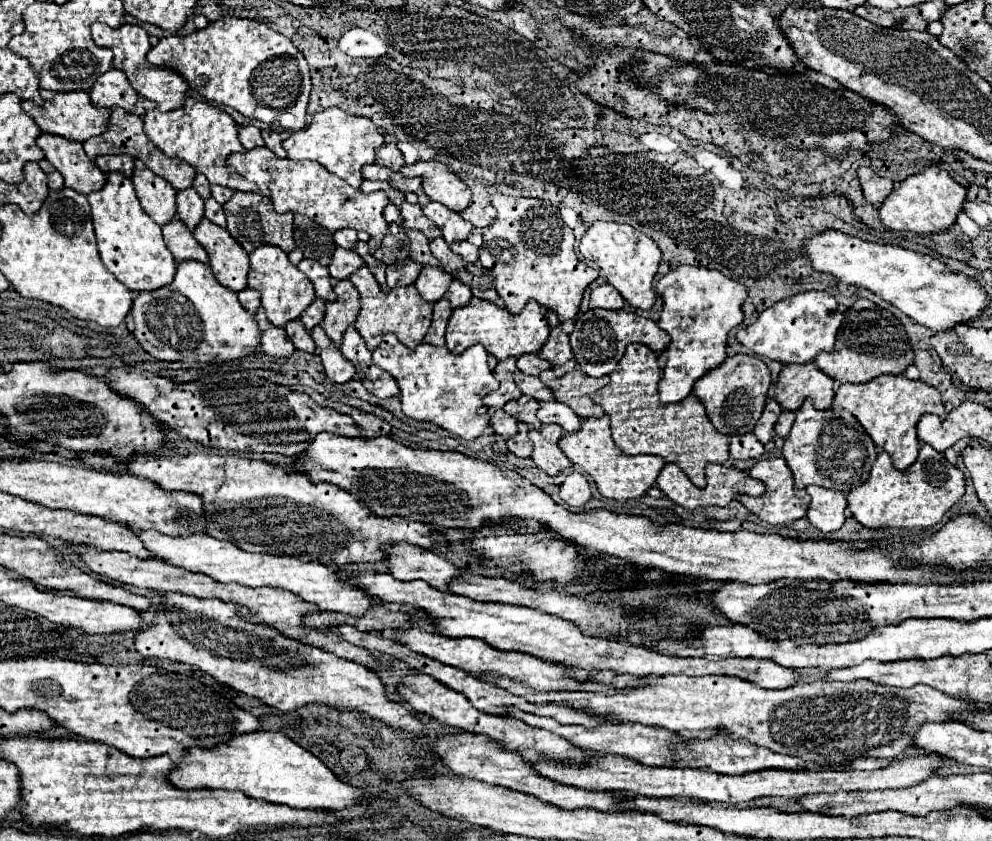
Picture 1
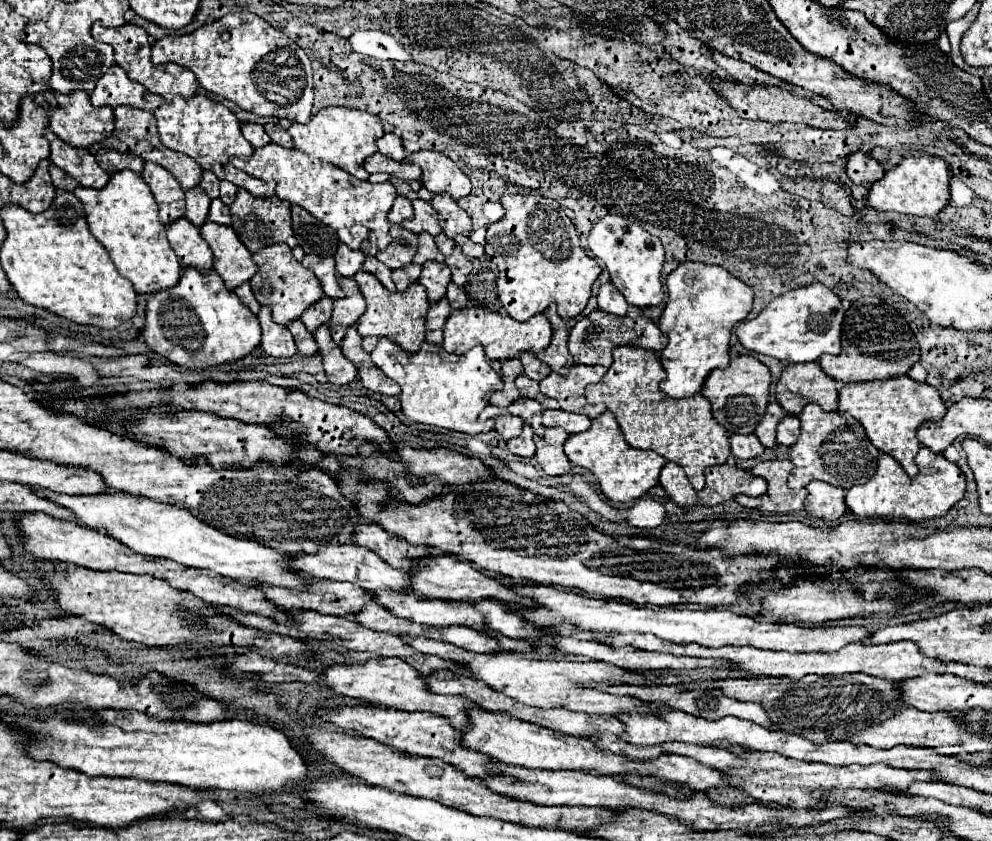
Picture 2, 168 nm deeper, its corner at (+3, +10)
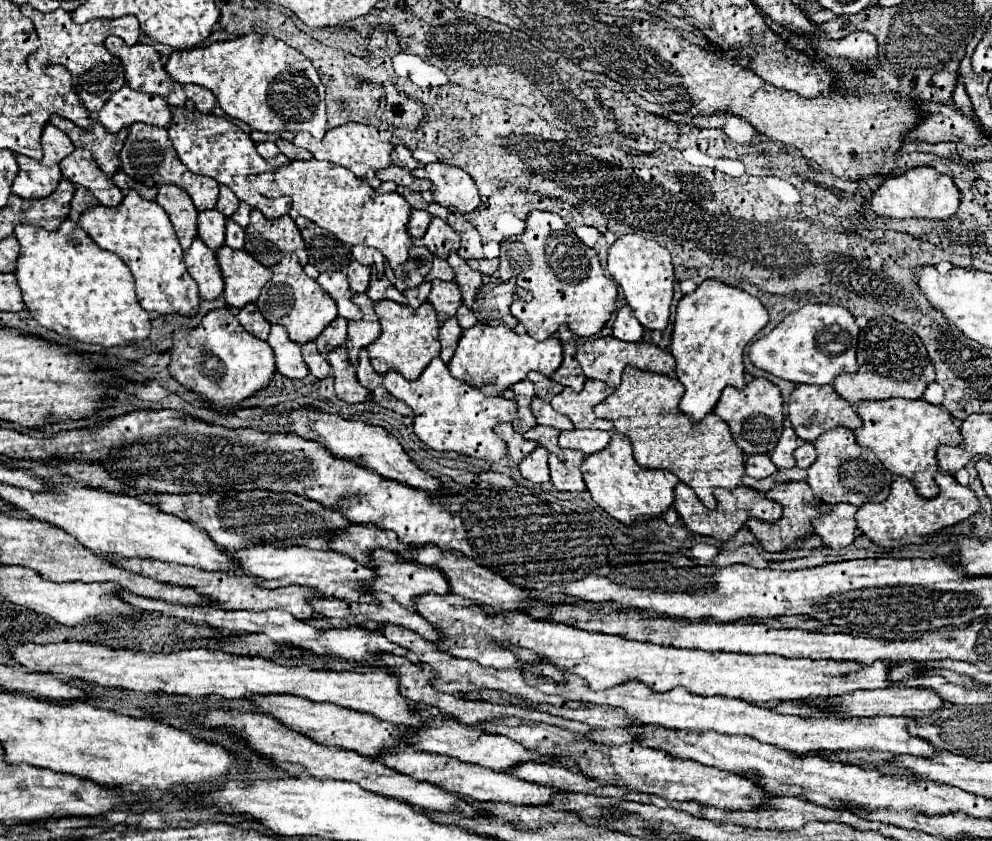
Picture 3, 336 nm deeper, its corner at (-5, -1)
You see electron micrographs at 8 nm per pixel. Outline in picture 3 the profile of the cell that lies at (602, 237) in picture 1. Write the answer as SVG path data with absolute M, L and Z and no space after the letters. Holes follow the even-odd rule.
M623 235L609 247L607 275L611 275L619 283L629 307L643 327L657 331L663 331L667 327L675 277L671 255L665 247L639 235Z

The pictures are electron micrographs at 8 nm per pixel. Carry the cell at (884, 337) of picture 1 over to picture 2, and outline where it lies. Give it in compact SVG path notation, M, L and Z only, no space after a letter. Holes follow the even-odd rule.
M865 298L851 304L843 322L841 336L843 354L823 354L819 364L823 372L839 382L865 382L887 380L891 376L905 376L915 362L919 362L919 344L905 318L889 304L877 302L877 298Z

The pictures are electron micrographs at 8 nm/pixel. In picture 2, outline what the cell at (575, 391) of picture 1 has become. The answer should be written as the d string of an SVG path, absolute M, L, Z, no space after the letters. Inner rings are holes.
M575 364L575 366L571 366L567 376L559 376L557 372L551 372L547 378L543 378L539 382L539 386L541 386L541 392L545 396L555 398L561 404L561 410L585 414L589 418L597 418L605 412L605 406L587 404L583 394L585 394L587 384L599 382L605 372L607 370L601 366Z

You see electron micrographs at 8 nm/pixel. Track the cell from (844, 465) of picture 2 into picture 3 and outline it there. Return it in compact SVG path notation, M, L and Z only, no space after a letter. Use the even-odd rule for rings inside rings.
M835 427L821 433L815 439L817 459L807 467L807 483L813 489L815 499L821 505L835 503L851 503L861 507L863 503L879 503L889 495L889 485L893 475L885 469L885 465L875 457L871 449L857 445L855 433L847 427Z

